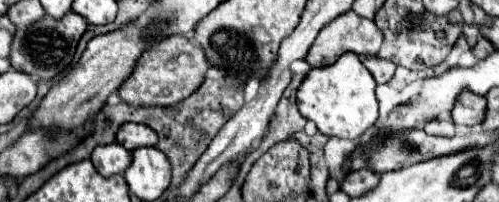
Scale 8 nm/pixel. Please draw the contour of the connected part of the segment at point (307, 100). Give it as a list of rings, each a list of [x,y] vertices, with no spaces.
[[[347,52],[335,64],[327,68],[313,68],[303,80],[297,92],[299,112],[313,120],[321,134],[337,136],[347,140],[357,140],[377,122],[377,98],[375,98],[375,80],[371,72],[361,64],[357,54]]]

